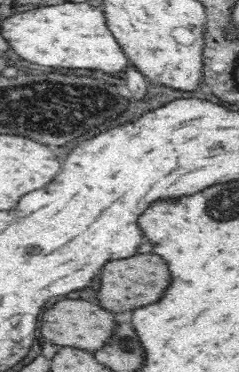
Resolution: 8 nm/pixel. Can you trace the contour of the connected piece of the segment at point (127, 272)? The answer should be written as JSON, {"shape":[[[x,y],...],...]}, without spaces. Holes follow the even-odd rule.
{"shape":[[[155,253],[135,255],[127,261],[113,261],[111,265],[107,265],[107,269],[103,269],[103,273],[101,273],[103,287],[101,287],[99,299],[105,309],[117,311],[117,313],[135,311],[139,307],[149,305],[151,299],[153,299],[153,303],[157,303],[165,295],[165,291],[171,287],[171,283],[173,283],[173,277],[171,277],[169,265],[161,255],[155,255]],[[151,283],[153,283],[153,291],[151,291]]]}

